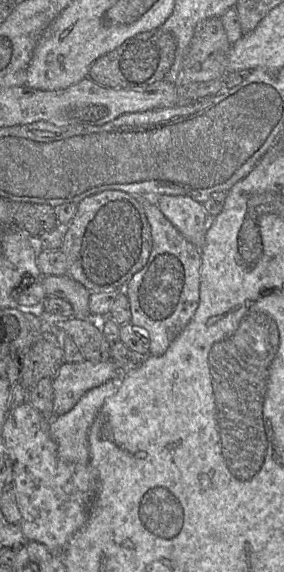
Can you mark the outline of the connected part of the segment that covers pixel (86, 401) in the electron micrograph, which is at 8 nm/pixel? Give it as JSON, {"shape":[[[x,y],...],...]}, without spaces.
{"shape":[[[117,379],[109,380],[90,389],[71,410],[51,420],[50,434],[64,462],[89,463],[89,430],[106,399],[117,391],[117,384]]]}

